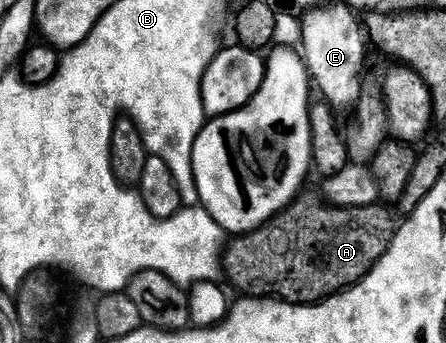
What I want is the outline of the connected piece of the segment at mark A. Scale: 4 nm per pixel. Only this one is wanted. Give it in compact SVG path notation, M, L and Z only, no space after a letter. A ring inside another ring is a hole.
M302 194L295 199L294 203L287 208L283 208L269 224L262 225L261 228L255 228L253 232L238 234L233 237L234 240L225 245L224 255L221 257L220 264L224 269L224 276L230 279L230 284L234 288L239 288L239 293L249 294L254 298L270 298L274 297L285 300L288 304L319 304L320 301L328 299L330 296L336 296L339 292L344 292L348 288L353 288L355 284L361 282L366 275L370 273L376 266L376 262L380 262L380 258L384 258L384 254L388 250L388 246L392 242L396 231L396 216L393 211L390 212L381 203L370 204L367 208L340 208L331 206L329 203L321 202L314 196L306 196Z

